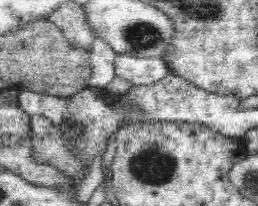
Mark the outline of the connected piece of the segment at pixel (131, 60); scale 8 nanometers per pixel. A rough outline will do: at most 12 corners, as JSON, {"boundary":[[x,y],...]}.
{"boundary":[[116,54],[115,76],[150,85],[170,72],[163,57]]}

